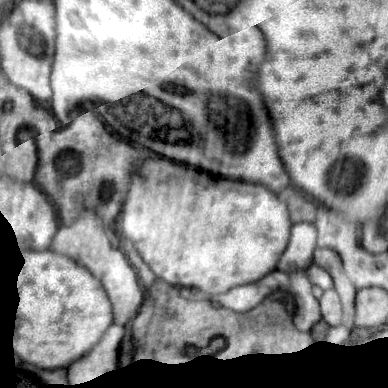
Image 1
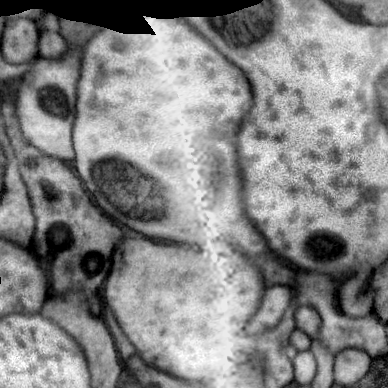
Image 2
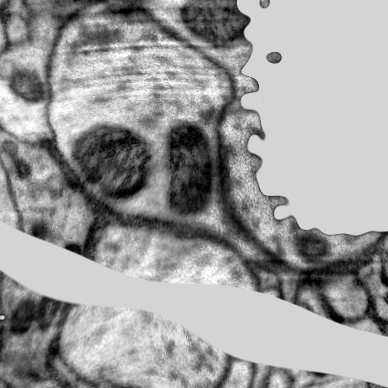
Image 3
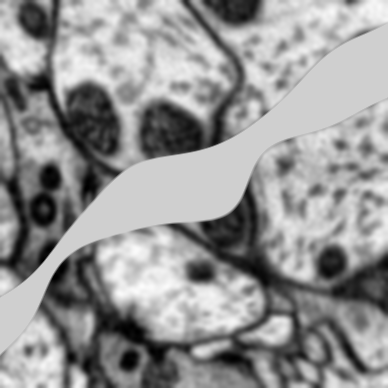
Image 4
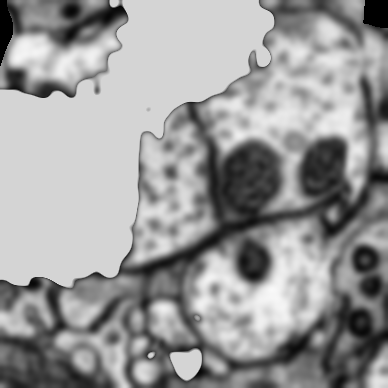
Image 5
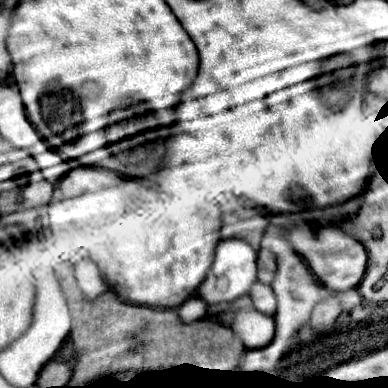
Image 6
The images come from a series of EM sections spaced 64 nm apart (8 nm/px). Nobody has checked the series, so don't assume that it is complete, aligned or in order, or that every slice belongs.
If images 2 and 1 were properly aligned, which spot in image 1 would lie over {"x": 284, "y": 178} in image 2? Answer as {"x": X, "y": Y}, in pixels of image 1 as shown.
{"x": 308, "y": 112}

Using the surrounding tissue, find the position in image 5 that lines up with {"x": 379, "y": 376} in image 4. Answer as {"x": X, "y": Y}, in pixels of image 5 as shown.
{"x": 75, "y": 334}

